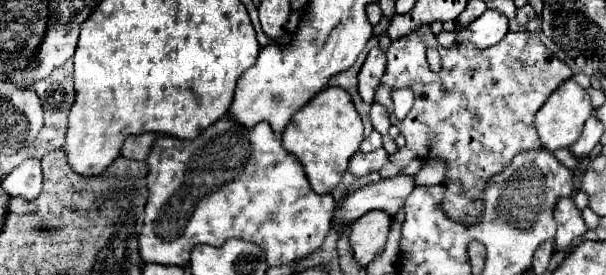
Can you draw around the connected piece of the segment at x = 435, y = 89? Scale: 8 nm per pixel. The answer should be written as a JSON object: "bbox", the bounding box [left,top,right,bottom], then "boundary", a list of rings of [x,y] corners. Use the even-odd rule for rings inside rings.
{"bbox":[375,24,573,226],"boundary":[[[423,24],[423,28],[391,42],[387,50],[385,74],[375,92],[375,102],[387,108],[387,112],[391,114],[391,124],[395,124],[407,140],[407,144],[399,152],[389,156],[389,162],[401,168],[407,166],[407,162],[411,162],[413,158],[421,160],[433,158],[445,162],[447,170],[443,186],[447,190],[443,198],[443,210],[455,222],[461,222],[465,226],[475,224],[483,214],[483,190],[487,186],[487,180],[503,172],[503,168],[511,164],[511,158],[515,154],[531,148],[541,148],[541,140],[533,124],[535,114],[545,104],[549,94],[571,76],[573,76],[571,68],[557,56],[553,56],[543,46],[539,36],[533,32],[509,32],[497,46],[483,50],[471,48],[471,44],[455,44],[451,48],[443,48],[437,42],[437,36],[431,32],[431,28]],[[427,48],[435,48],[439,52],[441,56],[439,72],[433,72],[429,68],[429,62],[425,58]],[[397,88],[411,88],[415,92],[415,104],[403,120],[397,120],[393,114],[391,92]]]}

